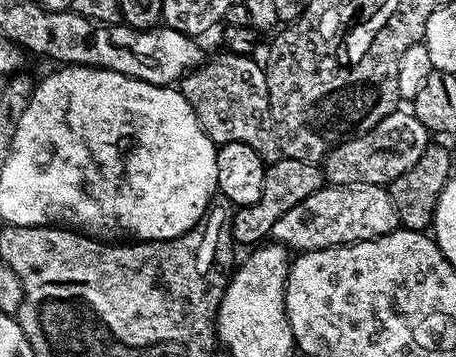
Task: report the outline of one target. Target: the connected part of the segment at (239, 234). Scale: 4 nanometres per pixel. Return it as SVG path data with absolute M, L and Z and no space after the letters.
M280 157L272 161L263 170L263 186L261 187L261 199L257 203L249 203L234 210L231 218L231 239L236 246L255 247L266 242L271 237L273 223L285 215L285 211L293 211L297 203L309 199L317 190L324 188L325 178L322 168L318 164L293 159L292 157Z

